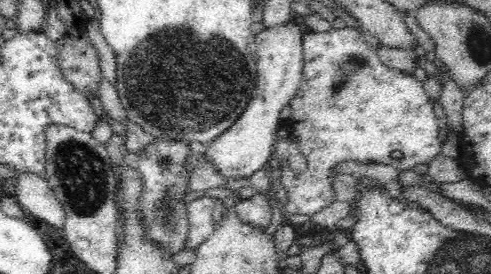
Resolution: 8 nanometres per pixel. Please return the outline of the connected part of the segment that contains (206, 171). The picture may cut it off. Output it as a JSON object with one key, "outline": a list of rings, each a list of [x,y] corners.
{"outline":[[[193,141],[190,142],[189,149],[194,158],[194,167],[190,172],[190,181],[187,183],[188,192],[204,192],[213,187],[224,187],[228,182],[234,181],[216,172],[212,164],[204,158],[204,151],[208,149],[206,144]]]}

